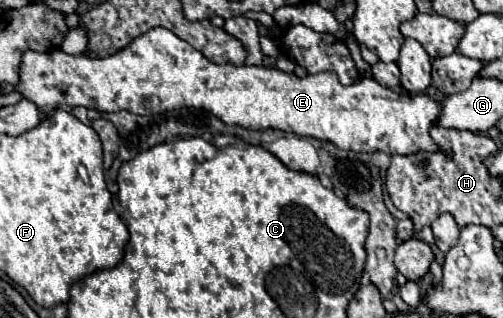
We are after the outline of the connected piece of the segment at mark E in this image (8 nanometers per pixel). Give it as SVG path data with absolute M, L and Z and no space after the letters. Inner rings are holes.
M155 27L141 37L133 39L131 45L121 49L119 53L105 57L105 59L91 59L85 53L81 55L67 55L59 49L47 53L25 51L21 59L21 81L17 91L23 93L25 99L33 101L41 111L49 113L55 107L63 105L83 105L87 109L97 111L131 111L135 115L161 115L167 111L195 107L207 109L217 115L223 123L241 125L247 129L281 129L291 131L303 137L315 137L321 141L331 141L339 149L353 149L353 151L383 151L389 155L409 155L415 151L429 151L437 149L437 145L429 137L429 129L439 117L439 103L433 101L429 95L421 93L395 93L389 87L379 85L375 79L361 79L349 87L341 85L335 73L317 73L307 75L303 79L295 77L293 73L283 73L279 69L269 67L235 67L235 65L215 65L205 59L197 49L189 43L179 39L173 31Z

